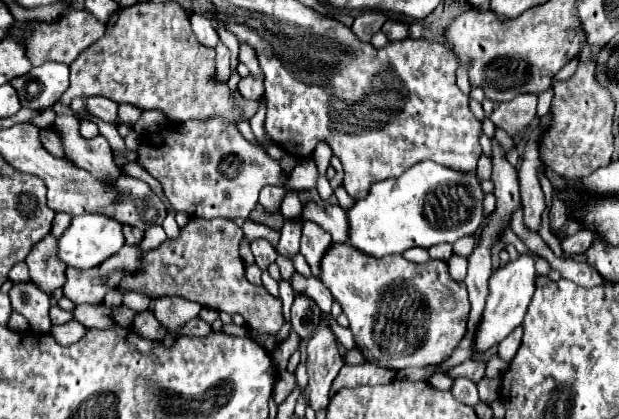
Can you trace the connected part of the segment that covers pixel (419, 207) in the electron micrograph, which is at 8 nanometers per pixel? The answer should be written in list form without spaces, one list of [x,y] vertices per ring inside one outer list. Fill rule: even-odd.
[[[424,160],[420,164],[414,164],[412,168],[408,168],[400,178],[388,178],[382,182],[374,182],[370,186],[370,192],[366,194],[366,198],[356,200],[354,206],[350,210],[346,210],[346,218],[348,218],[348,242],[358,248],[360,252],[366,252],[370,256],[376,258],[384,258],[388,254],[402,254],[404,250],[412,248],[412,246],[422,246],[422,248],[430,248],[434,244],[442,244],[442,242],[456,242],[458,238],[466,236],[466,234],[474,234],[478,232],[480,224],[482,224],[482,190],[480,190],[480,180],[476,178],[476,174],[462,174],[456,170],[448,170],[442,168],[440,164],[434,164],[432,160]],[[436,188],[436,222],[434,222],[434,212],[430,210],[430,192],[434,192]]]

